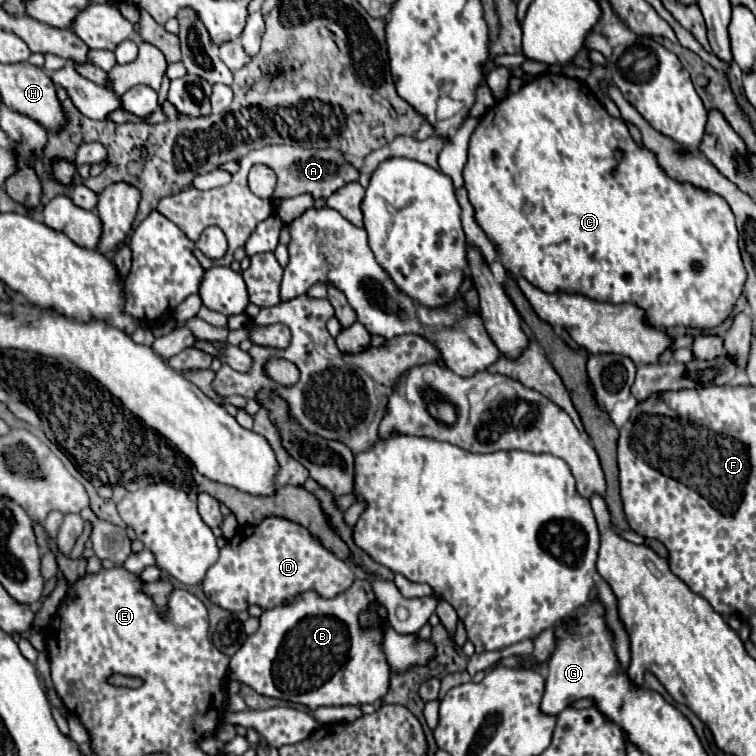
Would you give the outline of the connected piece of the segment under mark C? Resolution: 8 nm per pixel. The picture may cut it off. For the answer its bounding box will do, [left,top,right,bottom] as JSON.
[464,72,746,328]

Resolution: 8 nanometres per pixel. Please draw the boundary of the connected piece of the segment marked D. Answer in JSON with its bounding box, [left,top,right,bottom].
[202,518,356,614]

